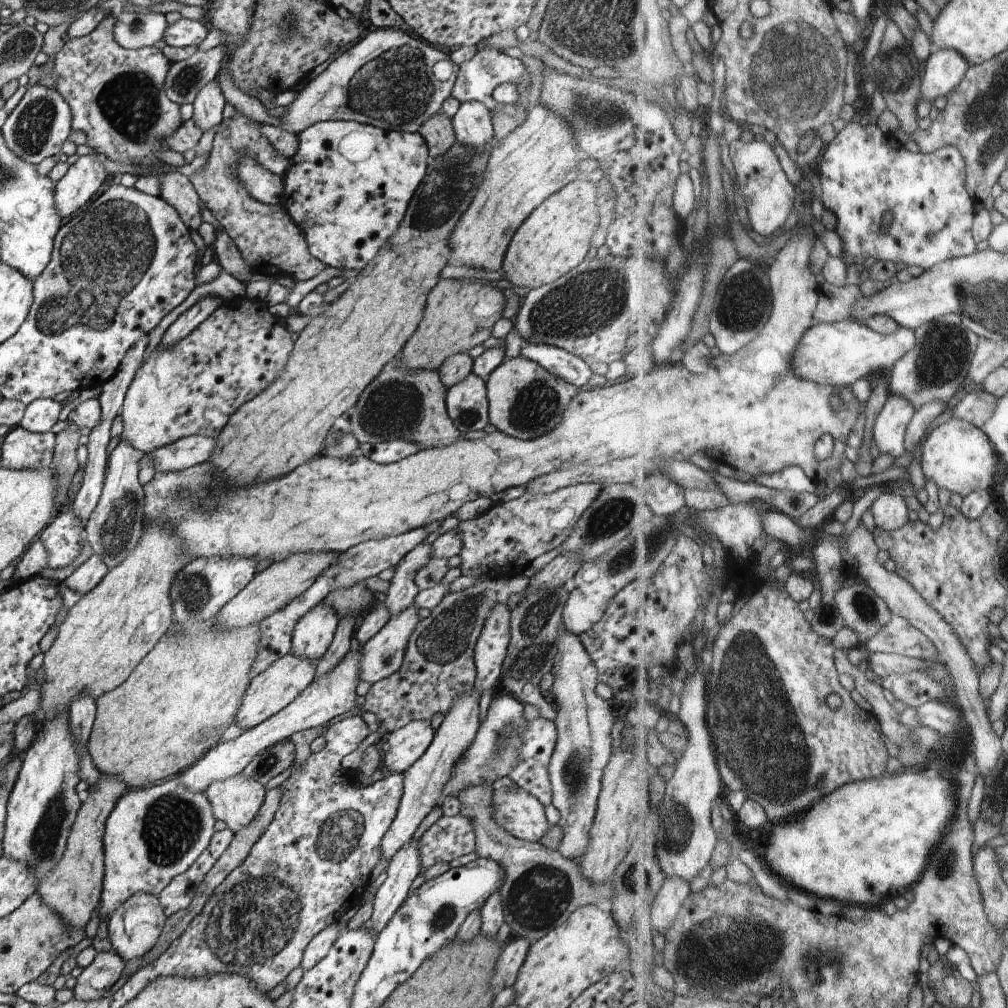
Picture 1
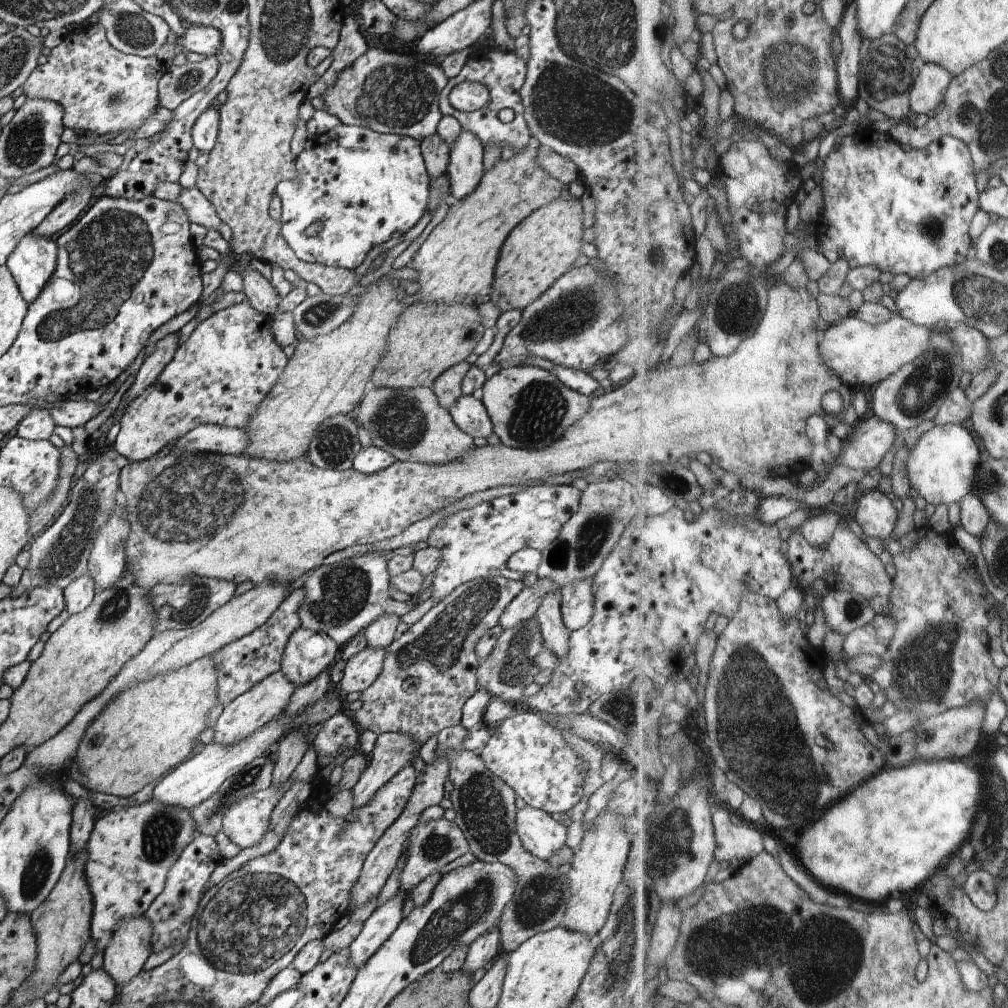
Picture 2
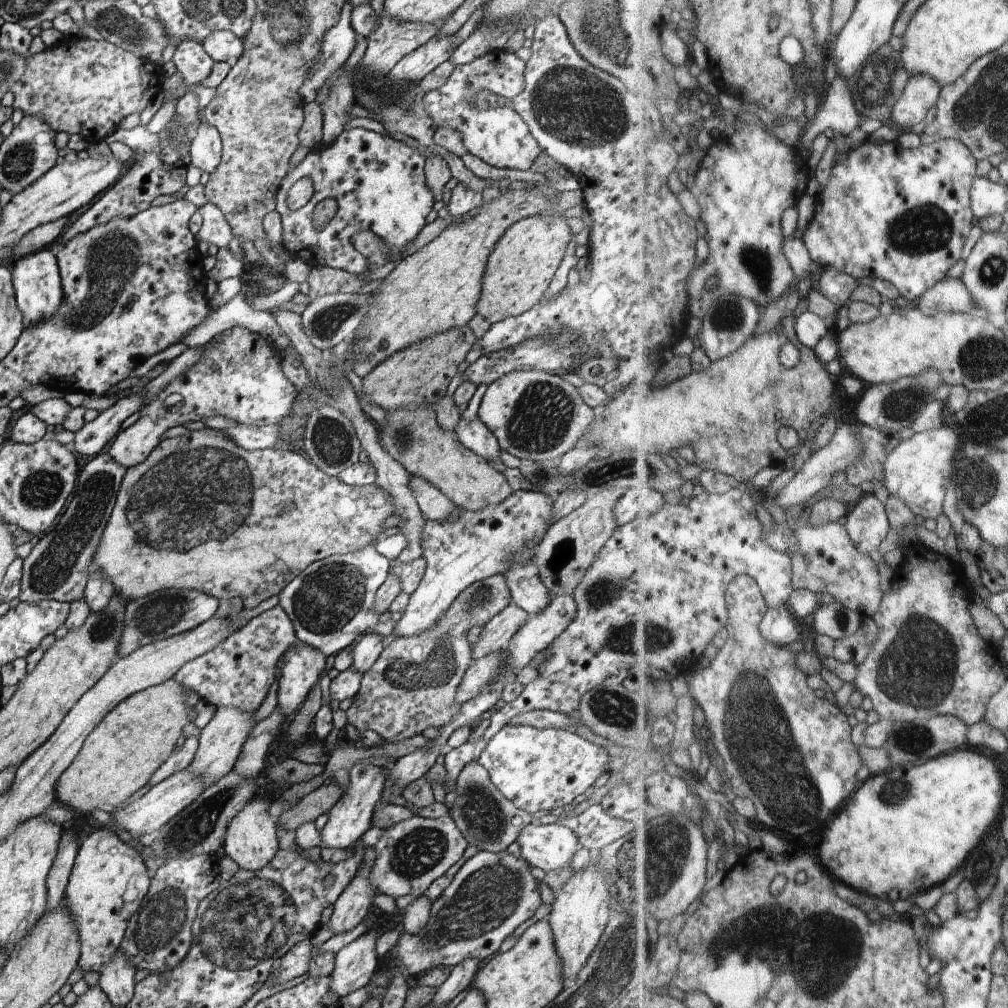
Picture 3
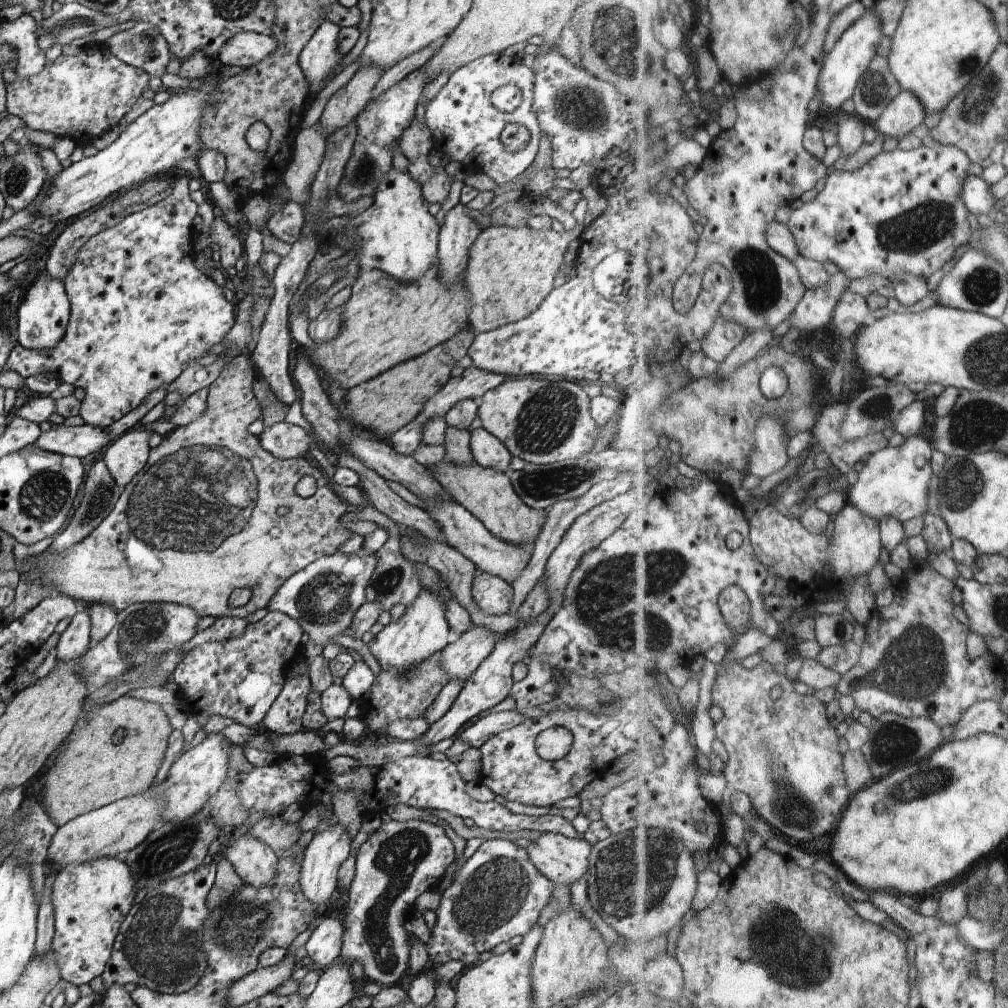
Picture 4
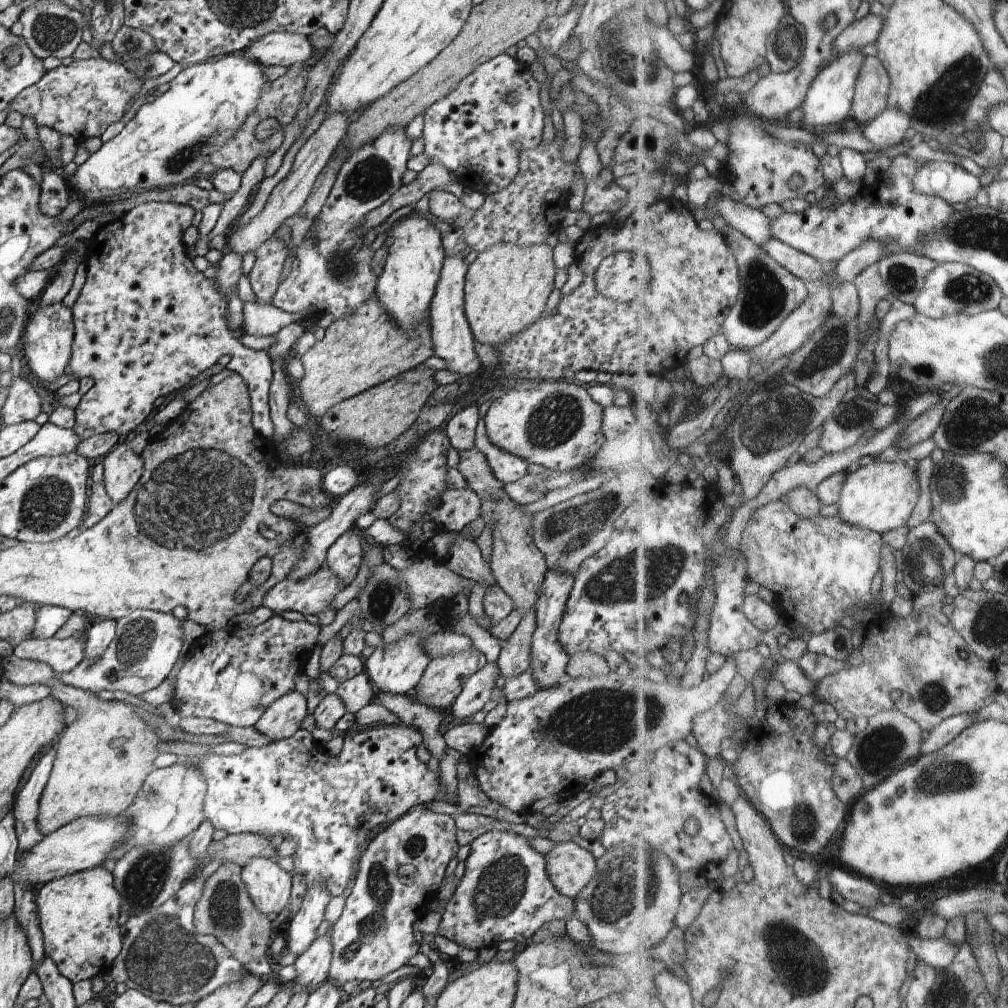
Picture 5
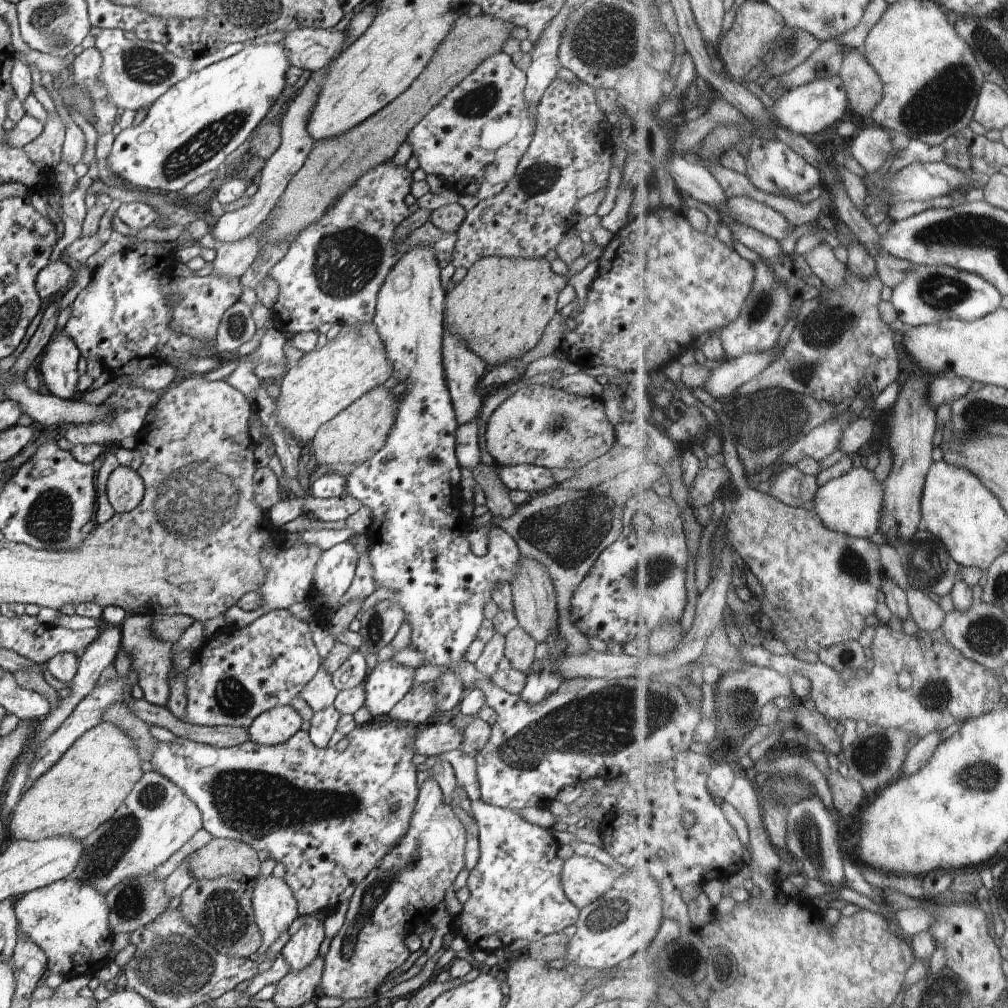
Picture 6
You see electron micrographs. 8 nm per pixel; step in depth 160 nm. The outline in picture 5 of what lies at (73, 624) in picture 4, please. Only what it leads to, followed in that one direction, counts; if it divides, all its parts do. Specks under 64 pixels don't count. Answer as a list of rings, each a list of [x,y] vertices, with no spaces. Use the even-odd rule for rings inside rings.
[[[85,632],[68,635],[67,639],[22,641],[13,648],[13,654],[19,659],[48,663],[56,673],[70,671],[85,658]]]

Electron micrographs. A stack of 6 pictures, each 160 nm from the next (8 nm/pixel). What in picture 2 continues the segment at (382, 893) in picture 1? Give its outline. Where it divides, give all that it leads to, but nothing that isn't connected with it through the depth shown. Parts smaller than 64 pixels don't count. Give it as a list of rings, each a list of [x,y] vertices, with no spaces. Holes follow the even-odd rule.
[[[400,890],[392,898],[387,899],[381,906],[376,907],[372,915],[363,922],[363,929],[358,938],[349,946],[349,959],[358,971],[362,965],[390,938],[394,929],[402,919],[402,906],[407,897]]]

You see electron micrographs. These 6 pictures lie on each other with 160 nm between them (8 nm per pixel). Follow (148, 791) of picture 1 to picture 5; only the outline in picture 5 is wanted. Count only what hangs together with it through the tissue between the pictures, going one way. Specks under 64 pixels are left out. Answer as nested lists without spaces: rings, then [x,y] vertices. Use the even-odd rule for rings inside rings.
[[[102,864],[83,871],[60,877],[37,888],[36,902],[39,921],[43,932],[43,947],[57,966],[57,969],[71,983],[92,980],[104,976],[122,948],[122,930],[118,925],[123,896],[115,887],[114,875],[108,865]]]

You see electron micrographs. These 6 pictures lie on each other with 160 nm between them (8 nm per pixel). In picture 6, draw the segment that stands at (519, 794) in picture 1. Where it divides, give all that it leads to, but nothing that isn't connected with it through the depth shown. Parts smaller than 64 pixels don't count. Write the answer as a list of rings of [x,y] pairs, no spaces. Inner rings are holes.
[[[574,854],[563,860],[561,883],[568,900],[581,910],[610,890],[616,874],[616,869],[592,857]]]

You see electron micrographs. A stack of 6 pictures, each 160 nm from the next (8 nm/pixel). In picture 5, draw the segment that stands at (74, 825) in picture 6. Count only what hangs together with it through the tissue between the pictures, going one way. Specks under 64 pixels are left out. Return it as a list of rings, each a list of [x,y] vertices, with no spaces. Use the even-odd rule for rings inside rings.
[[[13,654],[3,658],[1,667],[3,675],[16,686],[26,686],[37,682],[50,685],[51,694],[68,700],[78,714],[77,719],[68,723],[55,742],[53,767],[39,800],[38,828],[46,836],[78,817],[94,815],[113,817],[122,814],[134,802],[134,798],[149,774],[156,769],[154,759],[160,754],[158,751],[160,738],[158,738],[155,724],[140,718],[134,711],[134,707],[128,702],[123,703],[120,697],[116,701],[102,700],[90,691],[65,685],[55,676],[50,676],[53,668],[48,663],[34,659],[19,659]]]

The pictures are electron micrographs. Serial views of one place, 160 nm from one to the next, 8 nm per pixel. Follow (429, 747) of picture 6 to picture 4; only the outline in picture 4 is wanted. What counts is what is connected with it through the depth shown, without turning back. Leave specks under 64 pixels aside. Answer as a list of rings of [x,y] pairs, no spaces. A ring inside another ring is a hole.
[[[518,708],[494,712],[480,718],[472,726],[468,726],[464,732],[458,735],[458,739],[466,741],[470,747],[479,749],[490,737],[518,726],[524,719],[524,715],[518,711]]]

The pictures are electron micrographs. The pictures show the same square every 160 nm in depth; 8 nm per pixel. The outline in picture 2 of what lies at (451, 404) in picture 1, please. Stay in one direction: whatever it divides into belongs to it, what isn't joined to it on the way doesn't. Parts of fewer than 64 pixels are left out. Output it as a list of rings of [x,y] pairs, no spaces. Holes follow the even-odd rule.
[[[461,394],[449,408],[449,413],[459,429],[473,439],[488,438],[493,433],[493,422],[487,408],[471,394]]]

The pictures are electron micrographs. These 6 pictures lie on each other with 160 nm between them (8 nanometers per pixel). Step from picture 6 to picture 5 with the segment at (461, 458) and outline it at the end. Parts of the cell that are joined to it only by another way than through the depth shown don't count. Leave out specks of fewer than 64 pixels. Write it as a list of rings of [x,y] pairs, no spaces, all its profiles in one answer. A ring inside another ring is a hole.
[[[470,405],[456,412],[450,420],[445,423],[448,440],[458,451],[465,451],[475,447],[475,428],[482,418],[483,408]]]

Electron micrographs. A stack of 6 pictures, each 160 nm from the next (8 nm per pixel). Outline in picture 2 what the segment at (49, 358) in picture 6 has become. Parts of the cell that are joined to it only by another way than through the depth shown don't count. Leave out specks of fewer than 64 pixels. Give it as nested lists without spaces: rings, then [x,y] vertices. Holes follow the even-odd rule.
[[[28,231],[6,261],[28,304],[38,298],[39,292],[54,274],[57,263],[55,238],[36,236],[33,231]]]

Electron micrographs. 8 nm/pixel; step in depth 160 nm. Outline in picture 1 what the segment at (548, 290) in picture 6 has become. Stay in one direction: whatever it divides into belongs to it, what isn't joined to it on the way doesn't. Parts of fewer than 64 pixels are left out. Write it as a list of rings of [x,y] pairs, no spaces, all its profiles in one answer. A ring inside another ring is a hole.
[[[574,180],[542,201],[518,227],[503,258],[508,280],[517,286],[537,289],[558,280],[576,268],[590,250],[592,234],[598,225],[598,192],[591,181]]]

